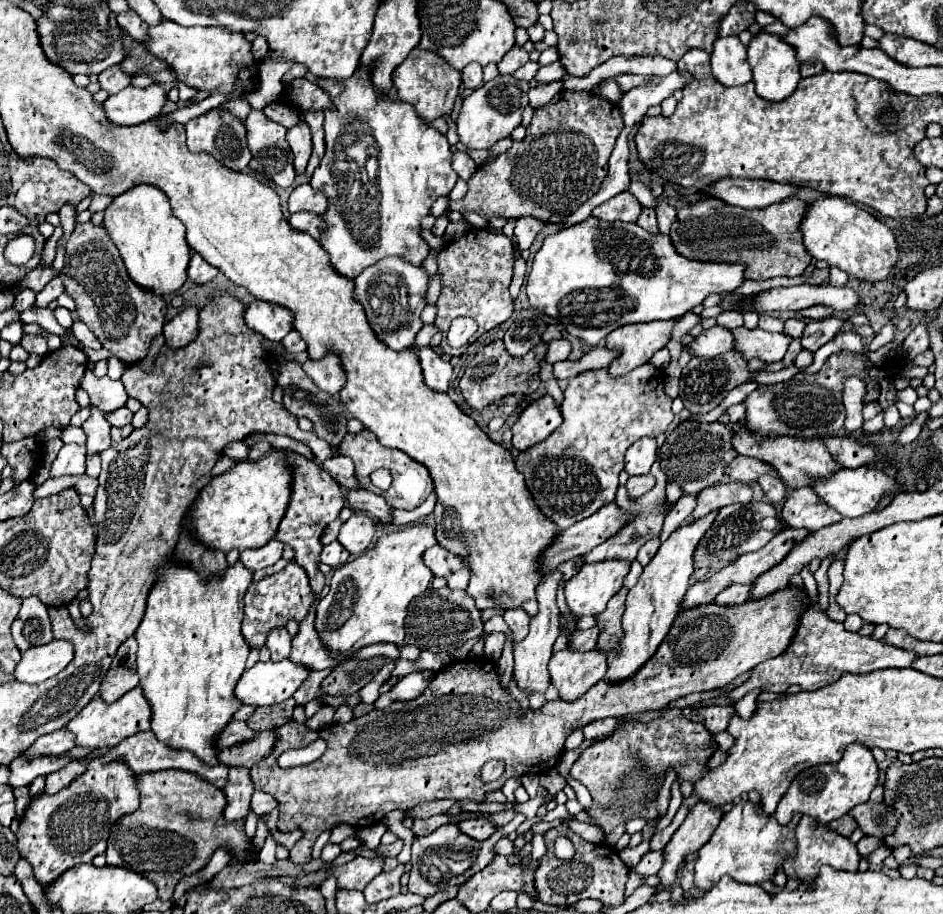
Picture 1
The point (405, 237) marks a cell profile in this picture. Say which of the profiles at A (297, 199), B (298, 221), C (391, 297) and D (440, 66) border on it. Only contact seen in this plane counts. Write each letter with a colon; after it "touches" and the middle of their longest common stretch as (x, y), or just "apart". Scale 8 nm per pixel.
A: touches (324, 193)
B: touches (325, 226)
C: touches (385, 257)
D: touches (414, 108)

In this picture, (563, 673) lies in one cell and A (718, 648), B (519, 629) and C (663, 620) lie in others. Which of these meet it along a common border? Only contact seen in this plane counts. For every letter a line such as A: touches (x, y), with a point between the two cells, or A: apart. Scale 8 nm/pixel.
A: touches (582, 694)
B: apart
C: touches (606, 665)

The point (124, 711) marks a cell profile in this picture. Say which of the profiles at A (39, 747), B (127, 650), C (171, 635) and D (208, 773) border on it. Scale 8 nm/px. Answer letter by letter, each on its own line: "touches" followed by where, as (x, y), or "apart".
A: touches (74, 734)
B: touches (117, 699)
C: touches (150, 705)
D: touches (132, 735)

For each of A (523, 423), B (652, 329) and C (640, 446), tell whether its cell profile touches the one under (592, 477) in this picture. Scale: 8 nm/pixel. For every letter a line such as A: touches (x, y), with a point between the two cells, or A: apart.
A: touches (550, 434)
B: touches (624, 374)
C: touches (632, 444)

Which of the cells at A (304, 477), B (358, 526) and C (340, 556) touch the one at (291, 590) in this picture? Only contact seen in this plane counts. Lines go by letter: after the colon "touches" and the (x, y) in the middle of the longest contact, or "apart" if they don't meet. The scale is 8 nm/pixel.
A: touches (307, 577)
B: apart
C: apart

